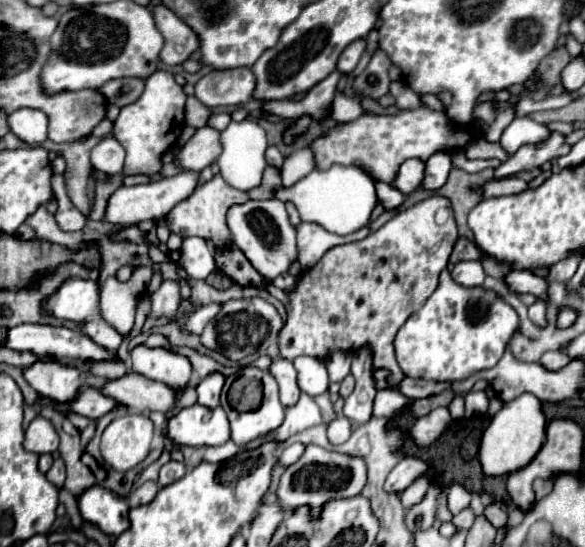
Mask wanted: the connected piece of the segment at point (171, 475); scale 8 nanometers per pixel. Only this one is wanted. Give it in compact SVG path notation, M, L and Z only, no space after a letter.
M171 459L169 463L165 463L165 465L161 467L161 473L159 473L159 485L165 487L165 485L169 485L169 483L181 479L185 473L187 473L187 471L185 471L185 465Z

